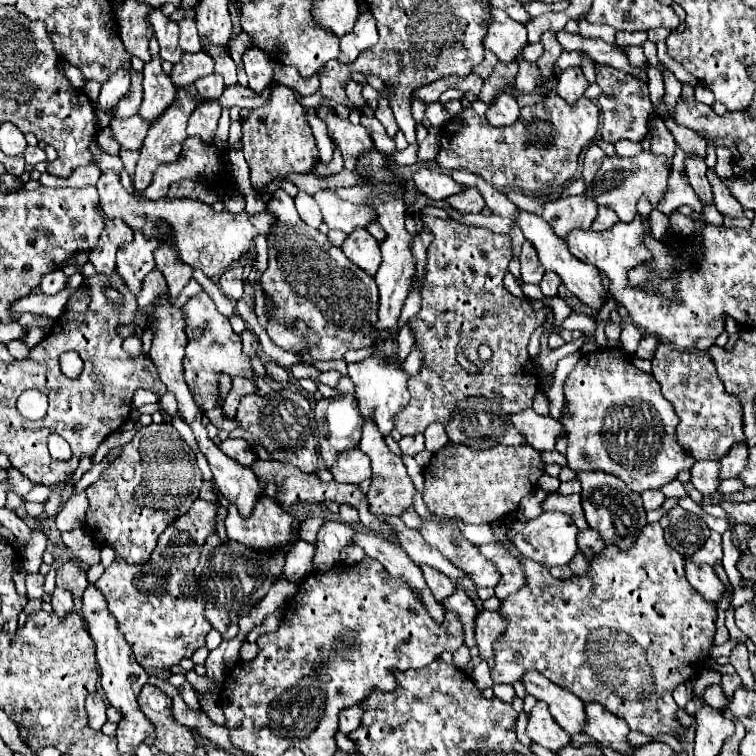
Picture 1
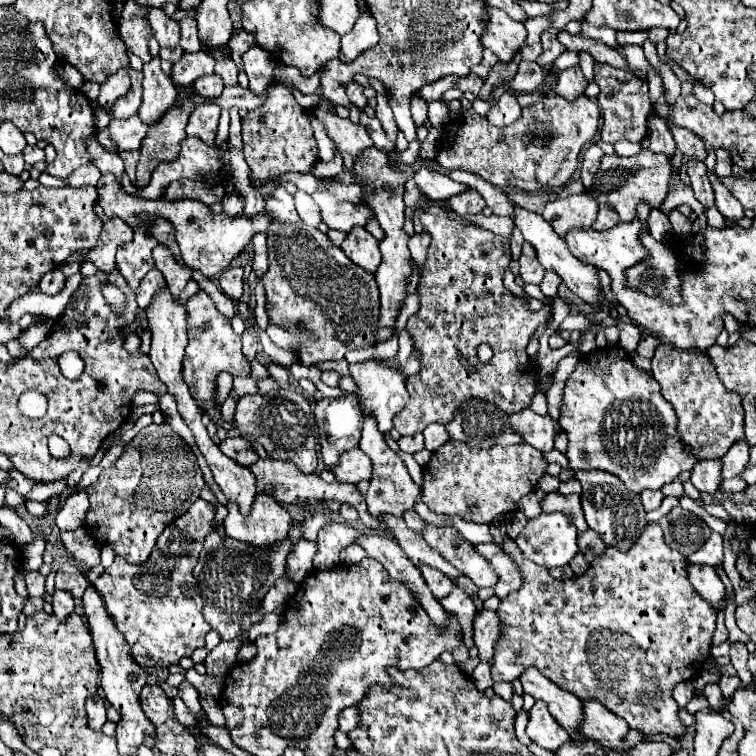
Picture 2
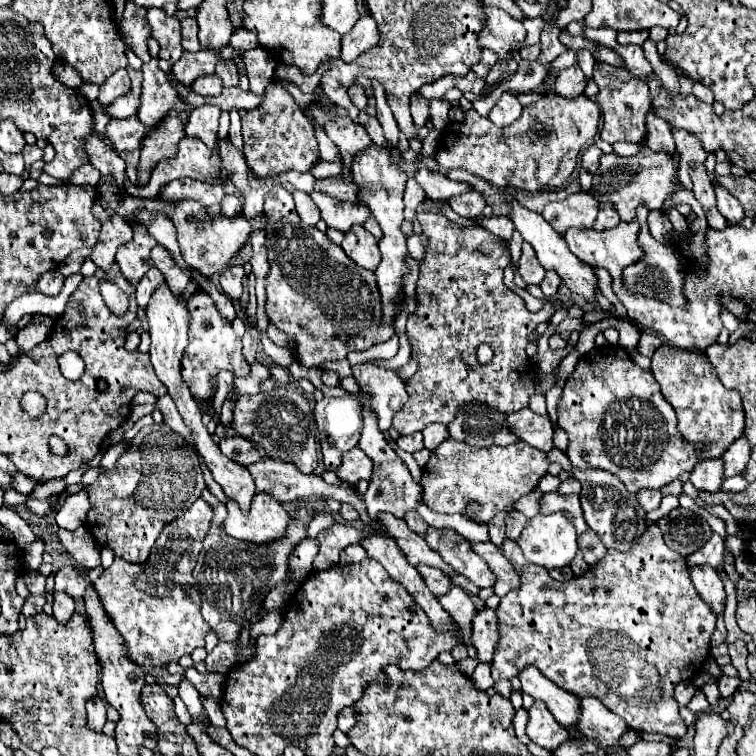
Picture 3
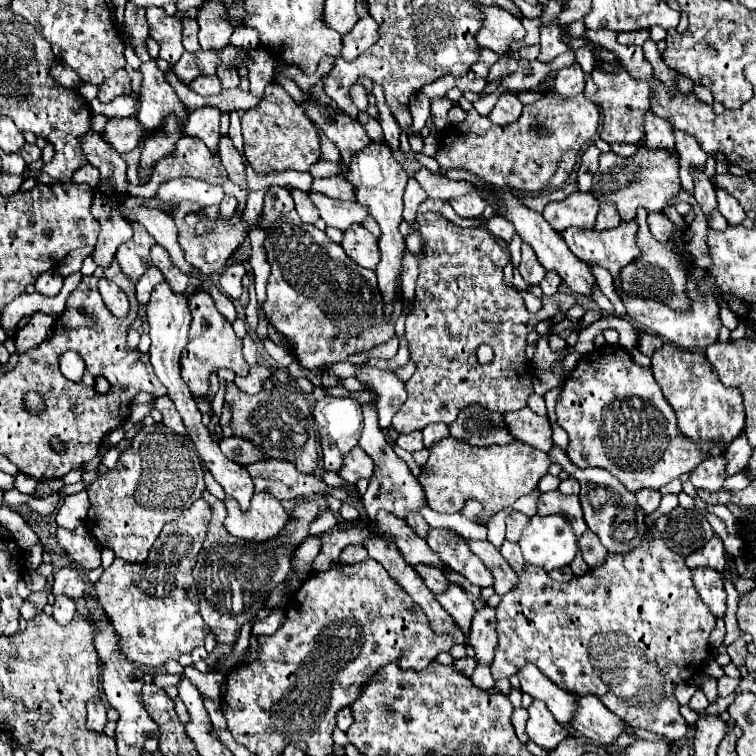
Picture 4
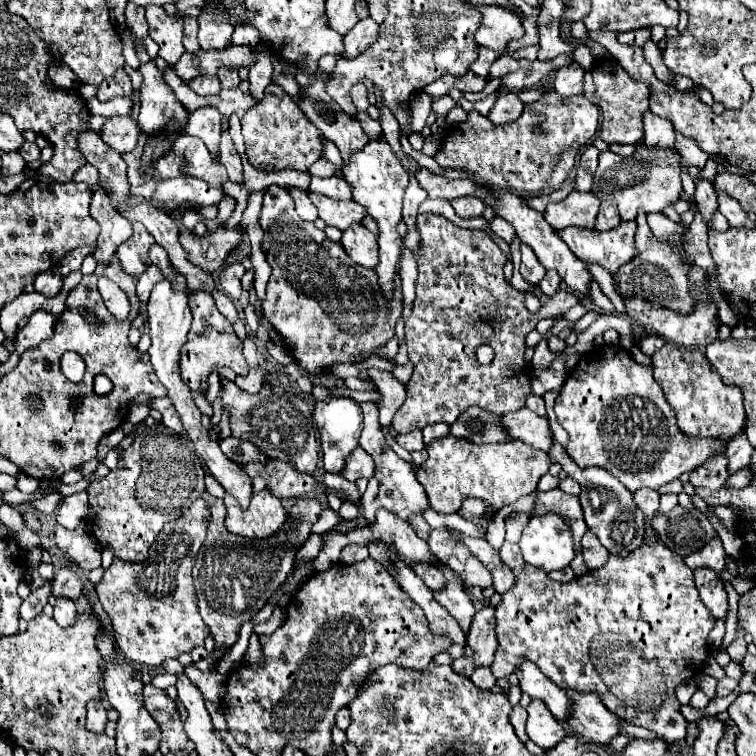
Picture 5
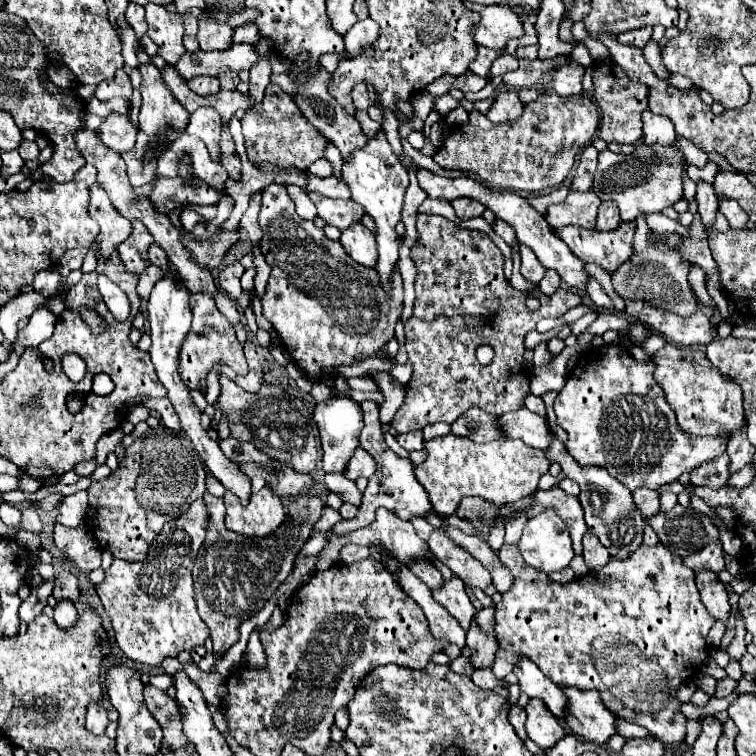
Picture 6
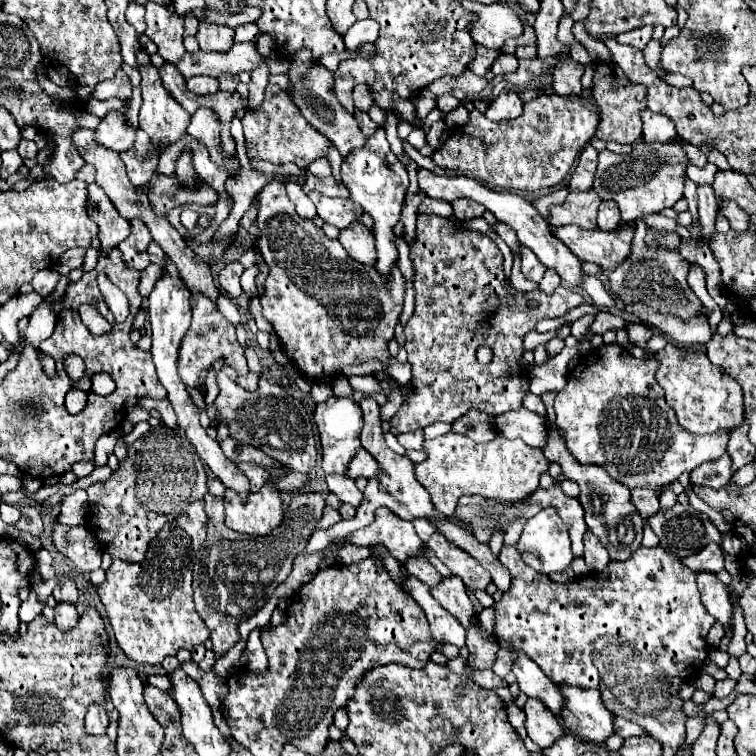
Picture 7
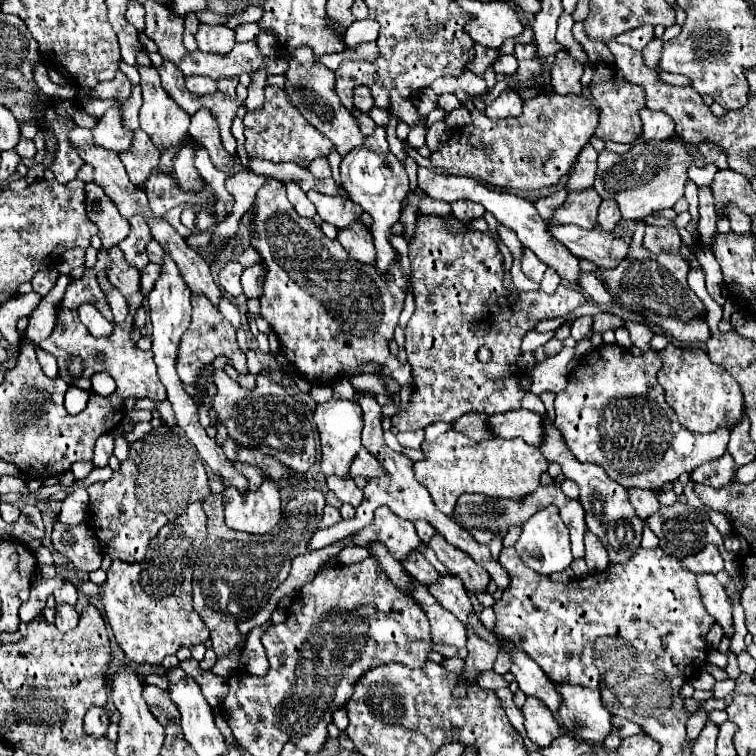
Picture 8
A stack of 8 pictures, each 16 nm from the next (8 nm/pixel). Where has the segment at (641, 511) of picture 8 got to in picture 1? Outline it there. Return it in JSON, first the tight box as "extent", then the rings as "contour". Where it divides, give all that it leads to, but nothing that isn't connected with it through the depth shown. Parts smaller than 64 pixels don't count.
{"extent":[642,490,666,512],"contour":[[[648,490],[648,492],[642,492],[642,502],[644,502],[644,508],[650,512],[650,510],[658,510],[662,504],[664,504],[666,496],[662,494],[662,490]]]}

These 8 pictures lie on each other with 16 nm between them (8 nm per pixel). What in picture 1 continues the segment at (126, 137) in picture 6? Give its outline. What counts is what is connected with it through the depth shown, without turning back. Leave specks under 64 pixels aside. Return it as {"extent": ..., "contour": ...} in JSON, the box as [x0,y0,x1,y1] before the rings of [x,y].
{"extent":[110,114,150,150],"contour":[[[138,114],[128,118],[128,120],[120,120],[120,118],[114,118],[110,122],[110,128],[112,128],[112,134],[114,138],[118,140],[118,144],[122,148],[128,148],[128,150],[140,150],[142,148],[142,142],[146,138],[146,132],[150,128],[150,122],[146,122],[144,118],[140,118]]]}

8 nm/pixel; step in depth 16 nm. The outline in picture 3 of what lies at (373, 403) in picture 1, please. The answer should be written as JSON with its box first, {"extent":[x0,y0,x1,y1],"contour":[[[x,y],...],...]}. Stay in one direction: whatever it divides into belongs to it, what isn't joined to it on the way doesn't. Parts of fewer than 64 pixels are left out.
{"extent":[352,362,408,434],"contour":[[[364,362],[364,364],[356,364],[352,366],[352,376],[358,382],[360,396],[366,396],[366,400],[362,400],[362,406],[372,410],[378,418],[378,428],[386,434],[392,428],[392,418],[394,414],[408,402],[408,392],[406,392],[406,380],[396,372],[396,370],[388,370],[388,368],[380,368],[374,362]]]}

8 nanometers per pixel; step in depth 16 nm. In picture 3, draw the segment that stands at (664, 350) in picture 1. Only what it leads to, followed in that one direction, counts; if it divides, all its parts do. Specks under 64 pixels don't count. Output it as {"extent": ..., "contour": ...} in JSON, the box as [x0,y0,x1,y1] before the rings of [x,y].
{"extent":[652,344,744,458],"contour":[[[662,344],[654,356],[652,356],[652,374],[656,378],[656,382],[662,386],[662,394],[664,398],[672,404],[672,408],[676,410],[678,416],[678,432],[680,436],[690,442],[702,458],[720,458],[728,446],[744,436],[744,410],[742,410],[742,400],[738,392],[726,390],[724,384],[720,382],[720,378],[716,376],[716,370],[710,366],[710,362],[705,355],[698,355],[698,359],[692,362],[692,357],[687,360],[687,355],[692,356],[692,352],[681,350],[672,346],[672,344]]]}

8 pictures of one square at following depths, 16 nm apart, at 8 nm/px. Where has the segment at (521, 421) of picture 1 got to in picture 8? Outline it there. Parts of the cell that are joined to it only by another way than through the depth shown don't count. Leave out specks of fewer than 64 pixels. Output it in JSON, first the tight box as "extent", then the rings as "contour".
{"extent":[490,410,544,446],"contour":[[[512,410],[504,414],[490,416],[490,430],[498,438],[522,438],[530,446],[544,444],[544,426],[542,416],[530,410]]]}

